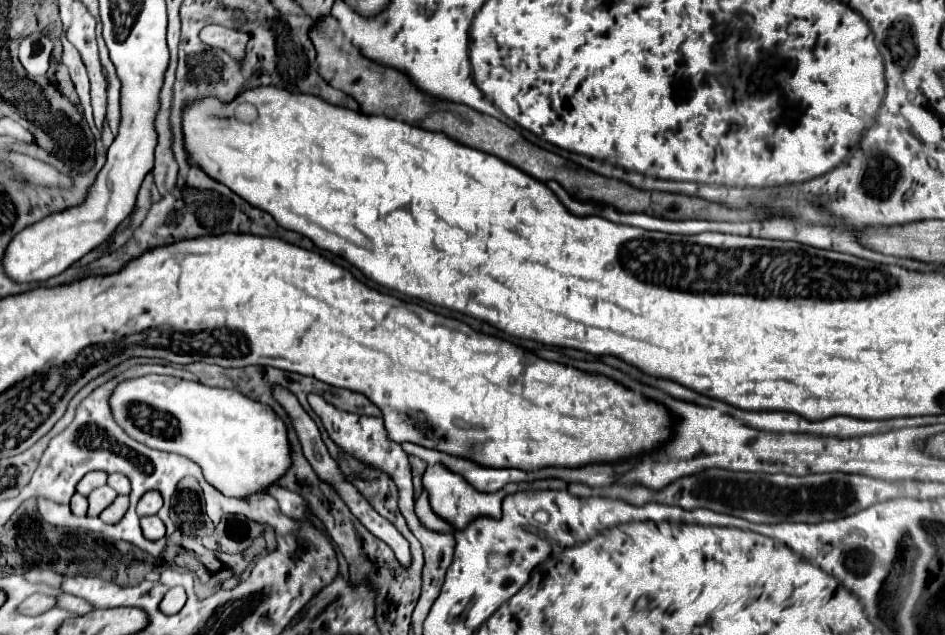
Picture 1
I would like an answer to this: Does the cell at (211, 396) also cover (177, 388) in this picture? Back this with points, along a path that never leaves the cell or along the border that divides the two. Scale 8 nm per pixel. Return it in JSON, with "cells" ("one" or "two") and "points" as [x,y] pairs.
{"cells":"one","points":[[194,394]]}

